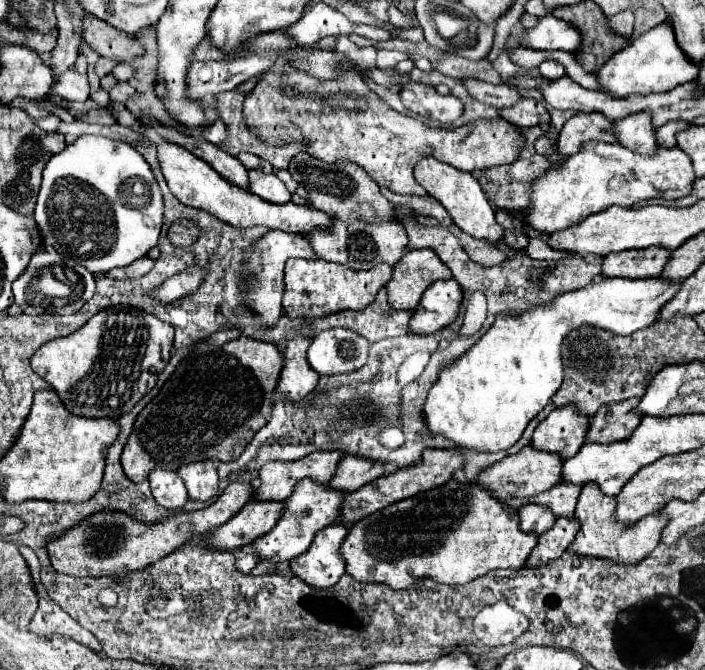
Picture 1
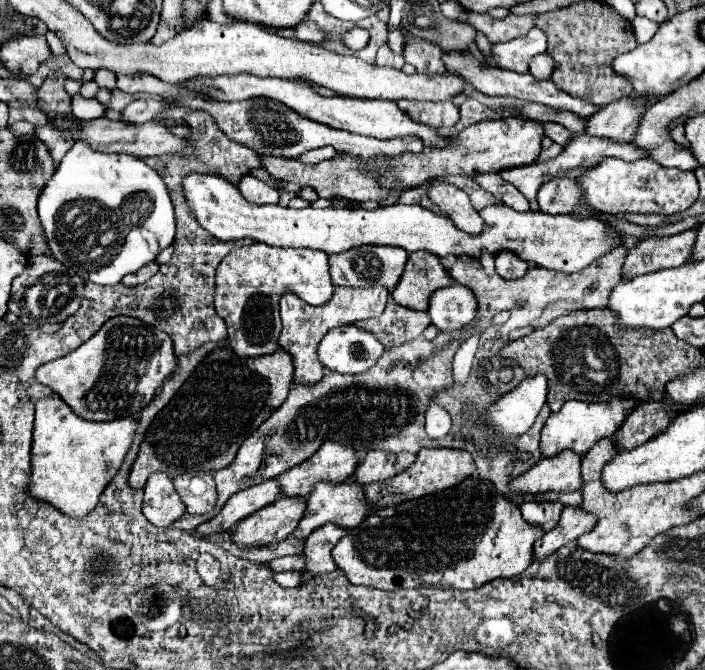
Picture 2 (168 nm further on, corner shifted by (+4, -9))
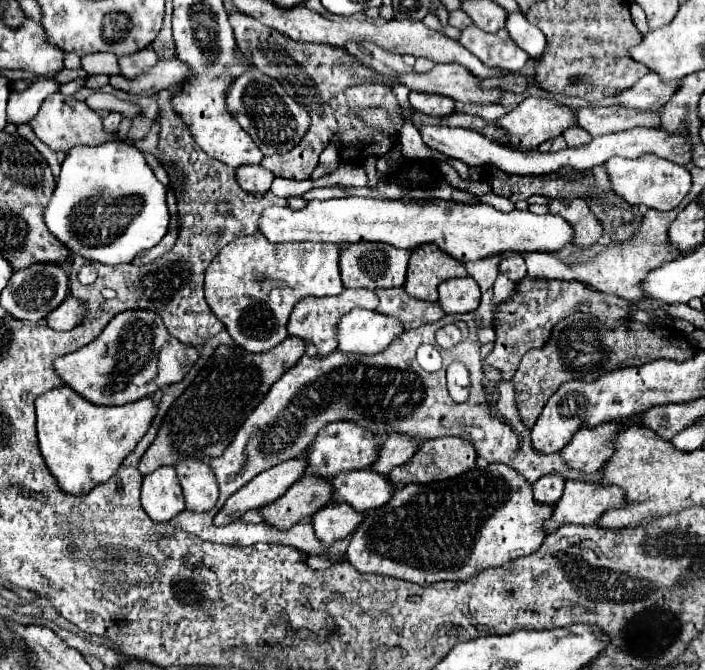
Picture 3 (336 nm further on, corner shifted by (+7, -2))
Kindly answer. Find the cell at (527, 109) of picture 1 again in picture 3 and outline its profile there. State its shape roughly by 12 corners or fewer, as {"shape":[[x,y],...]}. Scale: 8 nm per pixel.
{"shape":[[578,125],[562,133],[570,147],[590,141],[584,129]]}

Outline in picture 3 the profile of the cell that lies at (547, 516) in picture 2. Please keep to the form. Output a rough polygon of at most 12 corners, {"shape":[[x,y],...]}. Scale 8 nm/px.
{"shape":[[560,475],[540,477],[534,501],[554,507],[562,497]]}

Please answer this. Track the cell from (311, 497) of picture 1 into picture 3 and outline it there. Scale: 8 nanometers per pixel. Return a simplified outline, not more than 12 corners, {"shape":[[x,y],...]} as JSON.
{"shape":[[372,469],[338,473],[334,501],[382,507],[394,485]]}

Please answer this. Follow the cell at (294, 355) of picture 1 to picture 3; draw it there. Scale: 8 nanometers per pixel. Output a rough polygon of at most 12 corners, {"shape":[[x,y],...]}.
{"shape":[[372,289],[304,297],[292,309],[288,335],[326,357],[334,325],[354,307],[376,309]]}

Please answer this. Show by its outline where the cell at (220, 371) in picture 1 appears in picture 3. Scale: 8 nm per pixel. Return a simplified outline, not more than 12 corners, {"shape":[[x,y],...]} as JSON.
{"shape":[[220,345],[172,403],[140,475],[220,457],[304,355]]}

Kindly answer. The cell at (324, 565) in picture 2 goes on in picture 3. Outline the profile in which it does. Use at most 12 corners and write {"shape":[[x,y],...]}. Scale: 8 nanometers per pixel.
{"shape":[[326,505],[314,513],[318,541],[332,545],[348,537],[364,515],[348,505]]}

